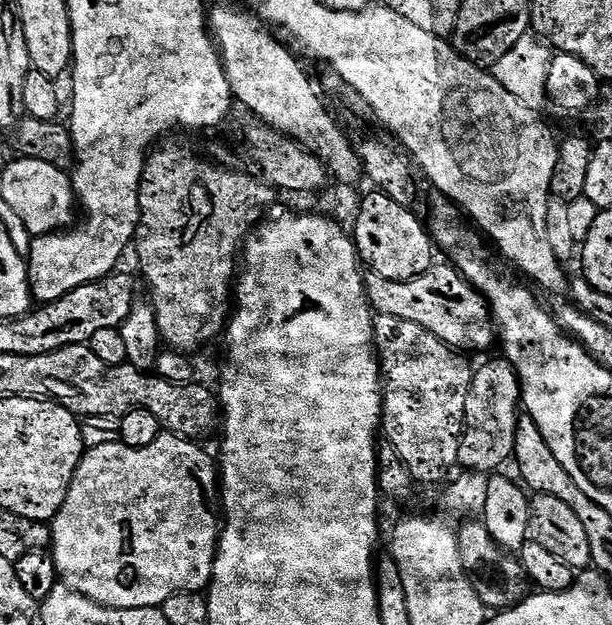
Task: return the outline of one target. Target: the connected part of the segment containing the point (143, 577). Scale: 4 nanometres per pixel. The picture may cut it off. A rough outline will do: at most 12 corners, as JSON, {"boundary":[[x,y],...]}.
{"boundary":[[200,442],[90,446],[51,520],[57,578],[164,608],[213,576]]}

